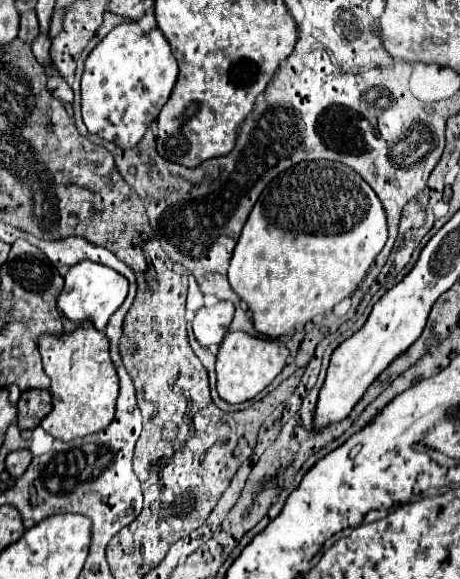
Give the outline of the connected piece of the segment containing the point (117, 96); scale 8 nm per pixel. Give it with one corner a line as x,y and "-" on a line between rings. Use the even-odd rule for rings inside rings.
122,23
112,29
88,55
82,73
82,121
90,133
116,143
120,149
132,149
144,137
152,121
156,121
162,105
168,101
176,83
178,63
160,29
142,31
138,23

